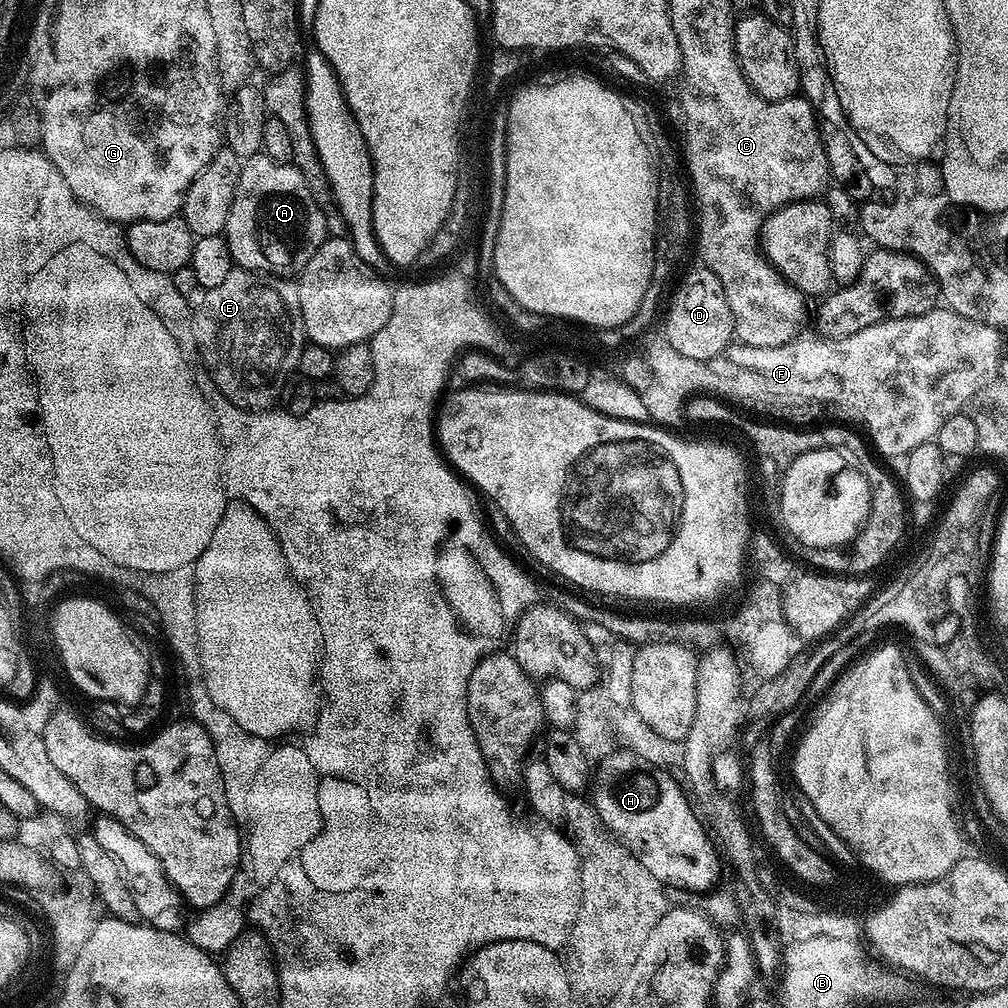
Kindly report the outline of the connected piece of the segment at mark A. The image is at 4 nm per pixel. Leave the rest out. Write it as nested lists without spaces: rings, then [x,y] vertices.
[[[263,154],[249,156],[240,165],[240,177],[230,206],[228,221],[222,233],[230,246],[230,254],[235,267],[248,268],[251,272],[269,274],[287,273],[287,268],[296,260],[295,267],[302,269],[325,240],[329,239],[328,219],[322,214],[317,197],[312,195],[306,178],[291,164],[274,162],[274,158]]]

